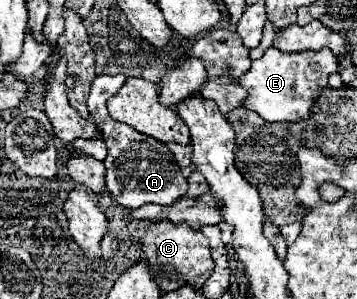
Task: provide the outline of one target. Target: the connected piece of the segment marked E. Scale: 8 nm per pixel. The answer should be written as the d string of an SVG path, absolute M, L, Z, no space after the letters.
M269 47L263 57L253 61L251 69L239 77L239 85L249 93L241 105L249 111L255 111L269 123L307 119L333 71L337 71L337 57L329 49L281 53L279 49Z

